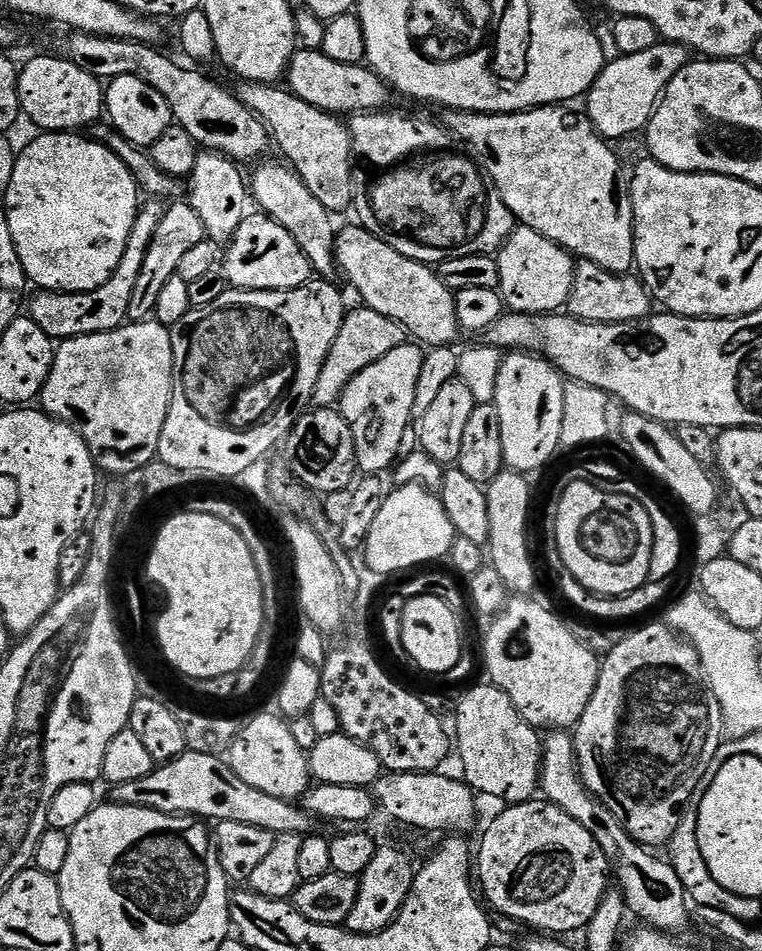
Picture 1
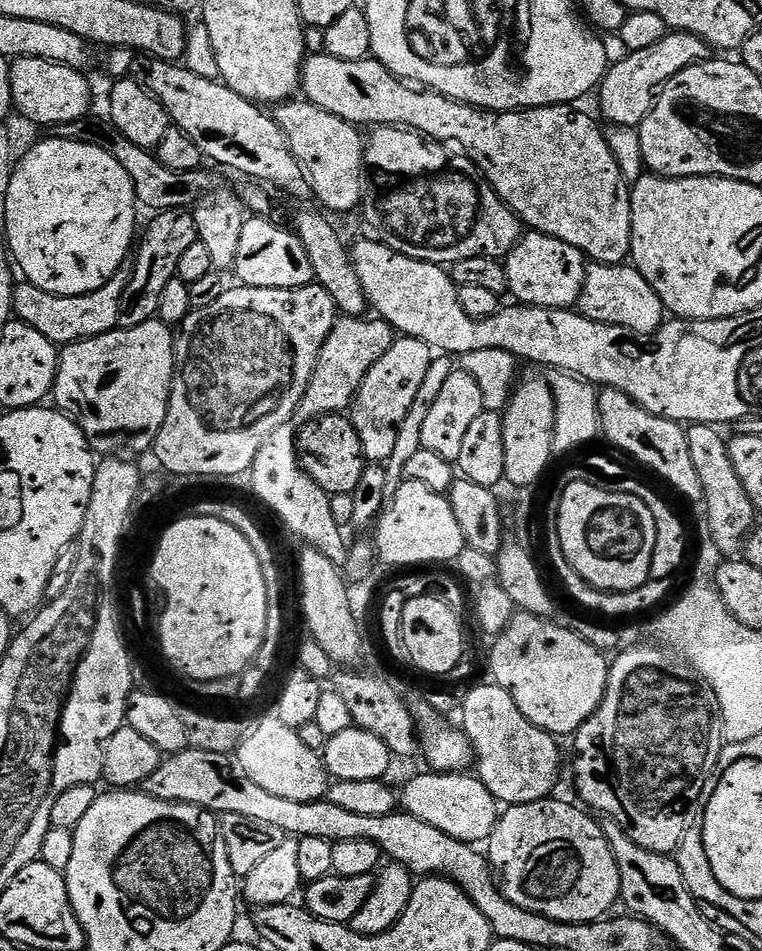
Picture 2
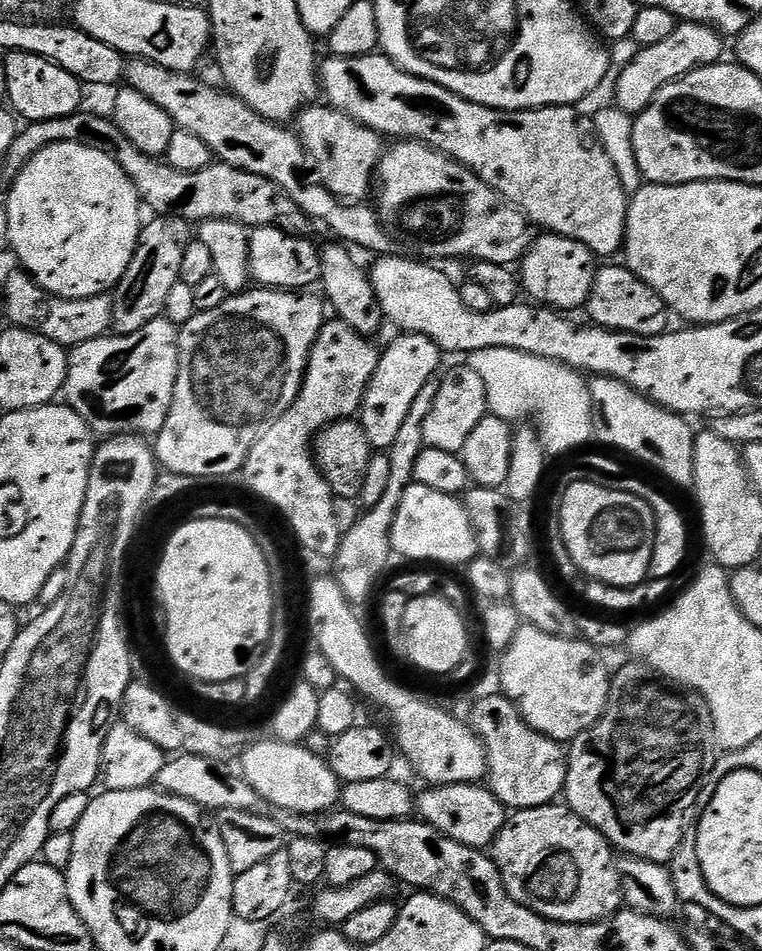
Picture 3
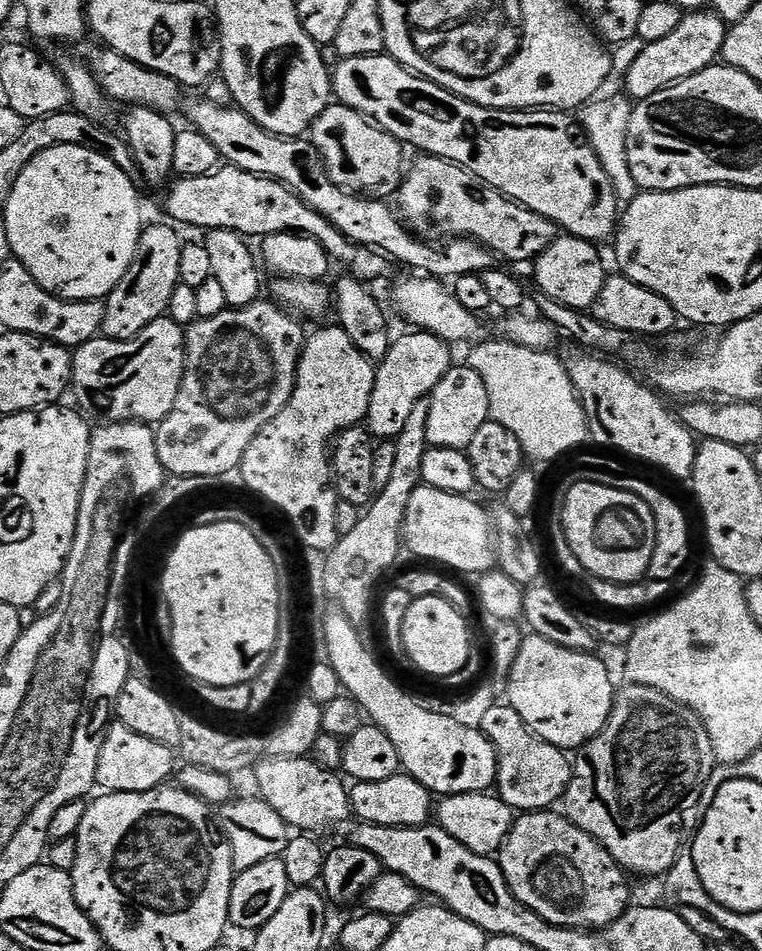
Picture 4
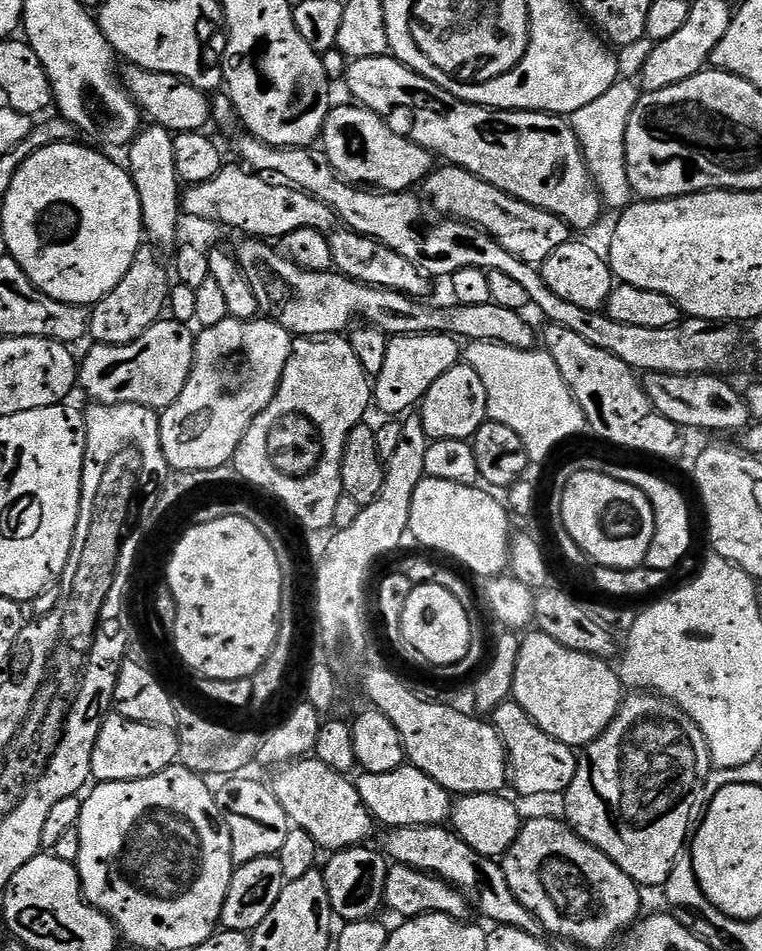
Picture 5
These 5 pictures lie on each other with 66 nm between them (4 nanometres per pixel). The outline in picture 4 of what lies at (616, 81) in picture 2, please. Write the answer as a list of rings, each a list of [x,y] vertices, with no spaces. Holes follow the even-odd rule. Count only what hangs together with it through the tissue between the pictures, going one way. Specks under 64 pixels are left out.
[[[692,10],[678,22],[678,27],[659,42],[645,44],[630,70],[622,76],[627,95],[639,102],[650,98],[658,90],[668,88],[680,80],[690,78],[702,70],[713,67],[721,59],[720,51],[728,33],[729,25],[717,12]]]

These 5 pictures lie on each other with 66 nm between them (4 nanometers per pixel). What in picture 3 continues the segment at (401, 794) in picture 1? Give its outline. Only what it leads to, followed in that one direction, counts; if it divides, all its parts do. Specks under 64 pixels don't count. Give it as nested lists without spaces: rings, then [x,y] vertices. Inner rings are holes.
[[[441,784],[419,793],[418,816],[425,824],[434,826],[454,842],[462,842],[471,848],[487,849],[504,828],[506,809],[491,788],[475,784]]]

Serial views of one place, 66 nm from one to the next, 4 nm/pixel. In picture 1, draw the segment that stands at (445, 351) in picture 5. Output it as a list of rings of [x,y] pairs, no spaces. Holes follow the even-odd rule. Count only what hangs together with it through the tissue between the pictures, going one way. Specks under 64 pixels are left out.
[[[409,342],[398,346],[398,350],[390,350],[386,358],[378,358],[374,366],[366,366],[346,386],[338,401],[338,410],[346,418],[350,430],[354,434],[356,447],[356,467],[364,474],[384,474],[401,459],[400,448],[406,443],[404,436],[408,427],[414,424],[412,411],[414,410],[414,394],[418,390],[418,374],[422,374],[422,362],[425,349],[419,343]]]

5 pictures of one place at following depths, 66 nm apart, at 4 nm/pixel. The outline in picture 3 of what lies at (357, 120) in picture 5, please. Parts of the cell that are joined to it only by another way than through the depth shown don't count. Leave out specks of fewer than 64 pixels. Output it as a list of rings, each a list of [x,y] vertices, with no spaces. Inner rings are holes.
[[[309,106],[298,117],[298,135],[314,165],[315,175],[319,183],[339,196],[341,201],[363,201],[364,191],[371,180],[373,183],[374,173],[379,169],[380,157],[386,148],[385,141],[379,132],[360,124],[345,112],[331,106],[320,107]]]

